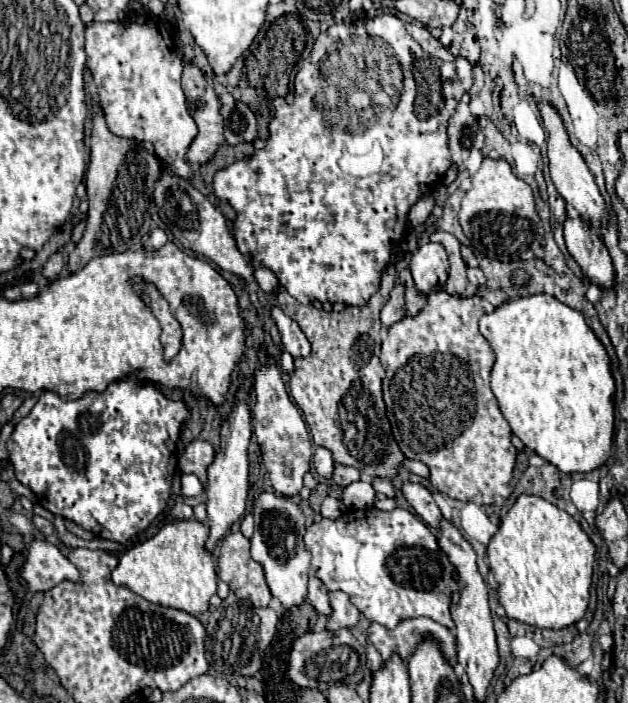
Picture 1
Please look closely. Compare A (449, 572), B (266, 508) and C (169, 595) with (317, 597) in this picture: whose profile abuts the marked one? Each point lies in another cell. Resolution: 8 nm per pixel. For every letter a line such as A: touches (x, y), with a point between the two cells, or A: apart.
A: touches (319, 581)
B: touches (307, 585)
C: apart

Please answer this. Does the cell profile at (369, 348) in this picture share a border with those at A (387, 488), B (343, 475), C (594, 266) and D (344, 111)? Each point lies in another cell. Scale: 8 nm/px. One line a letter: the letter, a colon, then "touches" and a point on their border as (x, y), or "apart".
A: touches (381, 478)
B: touches (351, 466)
C: apart
D: touches (374, 292)

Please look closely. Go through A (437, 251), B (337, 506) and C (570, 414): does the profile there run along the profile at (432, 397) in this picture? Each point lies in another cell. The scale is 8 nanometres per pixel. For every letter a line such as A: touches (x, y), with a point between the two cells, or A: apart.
A: touches (435, 290)
B: apart
C: touches (491, 371)

